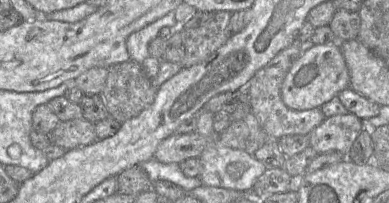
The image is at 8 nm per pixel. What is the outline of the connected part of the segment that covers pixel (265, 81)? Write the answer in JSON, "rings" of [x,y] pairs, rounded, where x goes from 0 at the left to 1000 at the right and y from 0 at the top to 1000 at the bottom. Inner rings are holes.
{"rings":[[[725,300],[704,325],[684,320],[656,360],[632,424],[635,502],[645,552],[694,690],[715,690],[735,665],[794,665],[838,586],[823,532],[756,542],[728,502],[722,429],[751,315],[751,300]]]}

